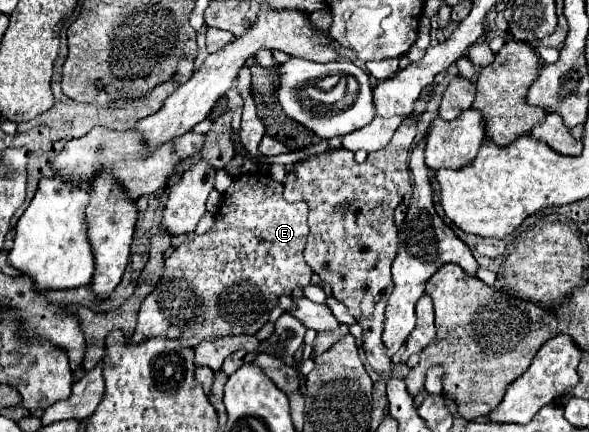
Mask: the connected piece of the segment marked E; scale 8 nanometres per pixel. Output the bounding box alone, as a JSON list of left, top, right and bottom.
[135,173,313,347]

